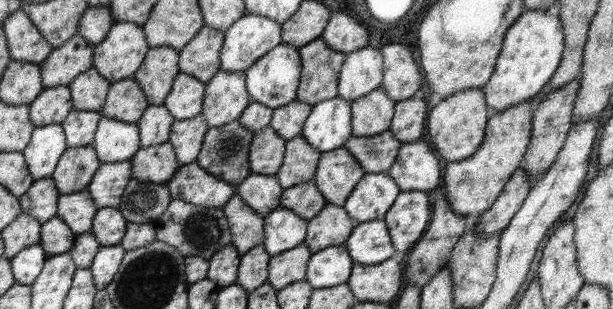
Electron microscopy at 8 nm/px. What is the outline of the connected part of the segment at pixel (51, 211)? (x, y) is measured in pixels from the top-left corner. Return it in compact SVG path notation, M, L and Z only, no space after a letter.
M49 176L33 182L18 199L22 212L35 217L42 225L57 214L59 196L55 181Z

